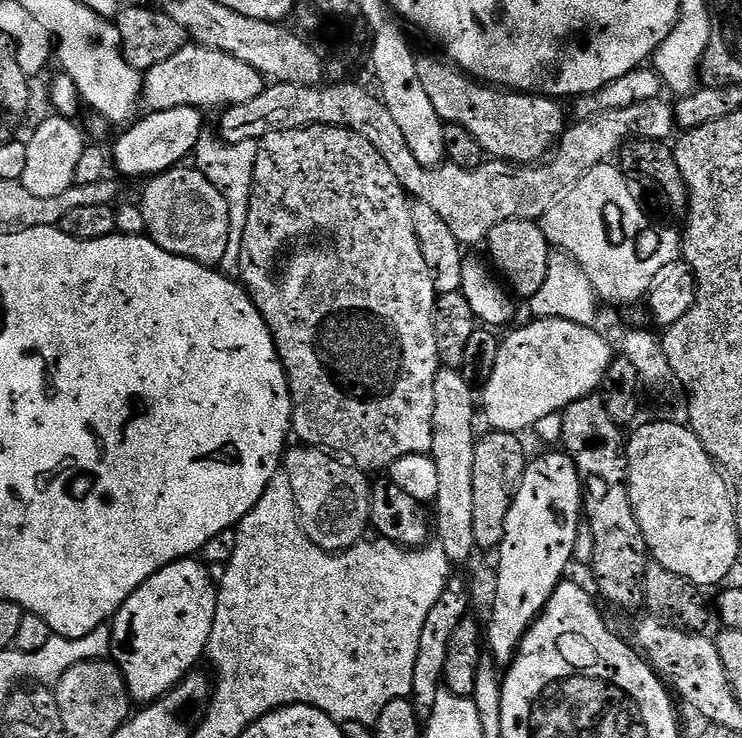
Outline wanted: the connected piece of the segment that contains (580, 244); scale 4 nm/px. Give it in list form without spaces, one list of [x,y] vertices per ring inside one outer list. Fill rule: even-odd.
[[[605,162],[594,166],[594,170],[590,170],[590,174],[586,174],[582,182],[578,182],[578,186],[574,186],[574,190],[570,190],[570,194],[566,194],[562,202],[558,202],[558,206],[552,207],[542,217],[542,227],[549,245],[569,254],[586,272],[597,297],[601,301],[609,300],[609,305],[619,306],[618,304],[632,304],[635,300],[643,301],[647,297],[658,273],[681,255],[682,236],[679,231],[659,228],[648,221],[631,186],[624,181],[623,174],[614,165],[615,163]]]

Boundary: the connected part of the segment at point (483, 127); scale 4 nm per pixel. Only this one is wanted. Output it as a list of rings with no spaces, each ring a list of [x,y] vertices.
[[[436,56],[419,57],[418,79],[445,125],[465,127],[481,144],[485,154],[508,164],[539,164],[557,147],[566,131],[564,108],[560,105],[563,103],[559,99],[501,90],[475,80],[451,60]]]

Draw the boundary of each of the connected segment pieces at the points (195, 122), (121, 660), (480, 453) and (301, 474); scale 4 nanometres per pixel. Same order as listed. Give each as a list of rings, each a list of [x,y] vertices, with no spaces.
[[[178,106],[174,110],[149,111],[147,115],[144,117],[141,115],[131,127],[124,130],[129,130],[129,132],[122,133],[116,140],[114,168],[115,171],[117,168],[124,176],[151,178],[159,176],[161,172],[169,172],[171,168],[183,165],[187,161],[184,159],[192,151],[193,155],[201,143],[199,140],[200,135],[204,132],[205,116],[201,109],[191,108],[190,106]]]
[[[196,558],[187,560],[176,560],[172,564],[168,564],[162,570],[158,570],[146,582],[142,582],[142,586],[138,586],[138,590],[134,590],[134,594],[130,594],[130,598],[126,598],[126,602],[117,610],[114,619],[111,621],[112,629],[112,650],[110,653],[111,659],[118,665],[120,672],[124,676],[124,681],[128,687],[128,695],[132,697],[137,705],[147,706],[154,703],[155,700],[160,700],[170,689],[177,688],[183,680],[193,671],[192,668],[201,659],[205,659],[208,650],[208,639],[210,638],[210,630],[214,626],[214,610],[216,609],[216,589],[214,576],[210,573],[209,565],[201,562]]]
[[[489,431],[477,441],[474,452],[473,519],[477,549],[495,551],[504,538],[506,518],[515,500],[527,461],[515,433]]]
[[[292,446],[285,451],[282,470],[290,474],[301,529],[314,546],[335,554],[365,539],[372,522],[372,484],[355,464],[322,448]]]

